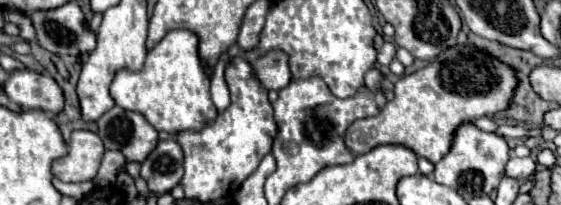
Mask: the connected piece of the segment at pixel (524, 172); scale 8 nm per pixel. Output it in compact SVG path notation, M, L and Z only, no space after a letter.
M510 158L506 164L506 176L516 180L526 180L536 172L536 162L532 158Z

